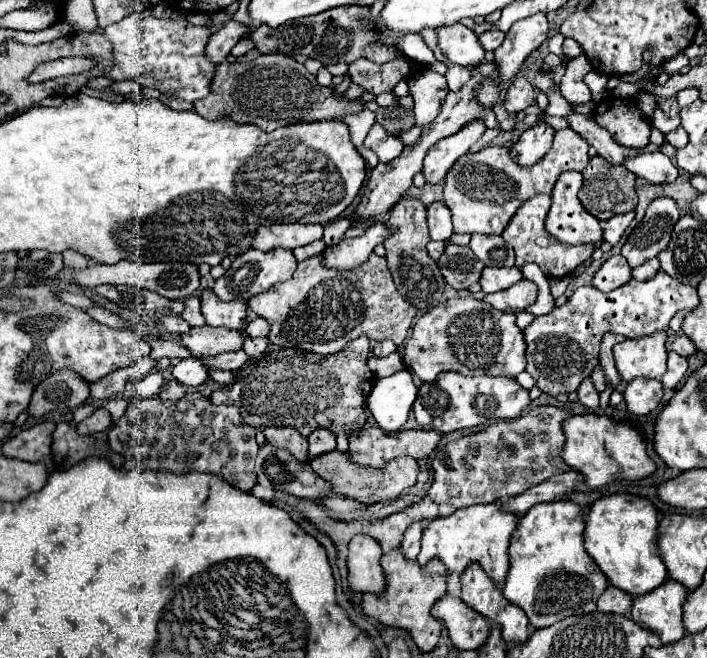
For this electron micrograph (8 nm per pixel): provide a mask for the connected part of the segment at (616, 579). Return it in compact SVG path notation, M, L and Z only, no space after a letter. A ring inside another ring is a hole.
M617 492L591 504L585 516L585 548L611 586L617 586L631 596L639 596L667 580L667 566L663 566L663 558L655 542L657 526L657 508L645 496Z

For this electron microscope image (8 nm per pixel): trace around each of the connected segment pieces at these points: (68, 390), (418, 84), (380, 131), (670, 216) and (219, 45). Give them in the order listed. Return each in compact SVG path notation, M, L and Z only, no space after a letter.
M69 368L45 378L33 392L29 414L43 416L51 410L73 410L89 400L88 383Z
M425 70L409 78L409 94L415 98L415 122L425 126L441 114L441 106L449 94L447 80L437 72Z
M381 124L371 126L371 130L365 138L365 146L377 154L379 162L391 162L403 150L403 142L399 138L387 134Z
M657 196L621 248L621 254L627 258L629 266L641 266L643 262L655 258L661 250L665 250L671 240L673 226L679 218L681 212L677 202L667 196Z
M233 18L227 20L223 26L217 28L217 32L211 34L211 42L207 44L207 54L211 54L211 58L215 58L215 62L219 62L219 64L225 62L231 48L249 32L251 32L249 26L233 20Z

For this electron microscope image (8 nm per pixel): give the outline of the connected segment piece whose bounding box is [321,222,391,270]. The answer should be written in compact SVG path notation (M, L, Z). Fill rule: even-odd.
M377 222L369 226L363 236L347 238L335 246L325 248L321 252L321 264L333 270L357 270L373 254L373 248L381 244L383 238L387 238L387 234L391 234L391 230Z

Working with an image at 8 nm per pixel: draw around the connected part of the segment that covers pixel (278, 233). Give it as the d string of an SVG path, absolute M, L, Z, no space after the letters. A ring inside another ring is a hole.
M291 222L291 224L273 224L269 228L259 226L253 242L255 248L261 252L269 252L275 248L285 248L285 250L295 250L299 246L307 246L313 240L323 238L323 224L301 224L301 222Z

